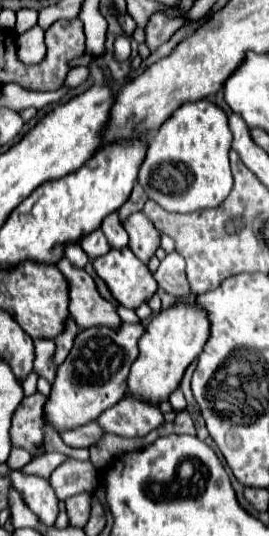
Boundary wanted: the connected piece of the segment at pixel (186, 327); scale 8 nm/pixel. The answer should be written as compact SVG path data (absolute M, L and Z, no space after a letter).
M176 301L172 307L162 309L148 323L146 333L140 339L140 355L132 363L128 375L128 391L136 397L146 397L146 401L154 401L154 405L168 401L170 391L178 389L186 367L202 353L210 333L210 321L204 309L196 303Z

